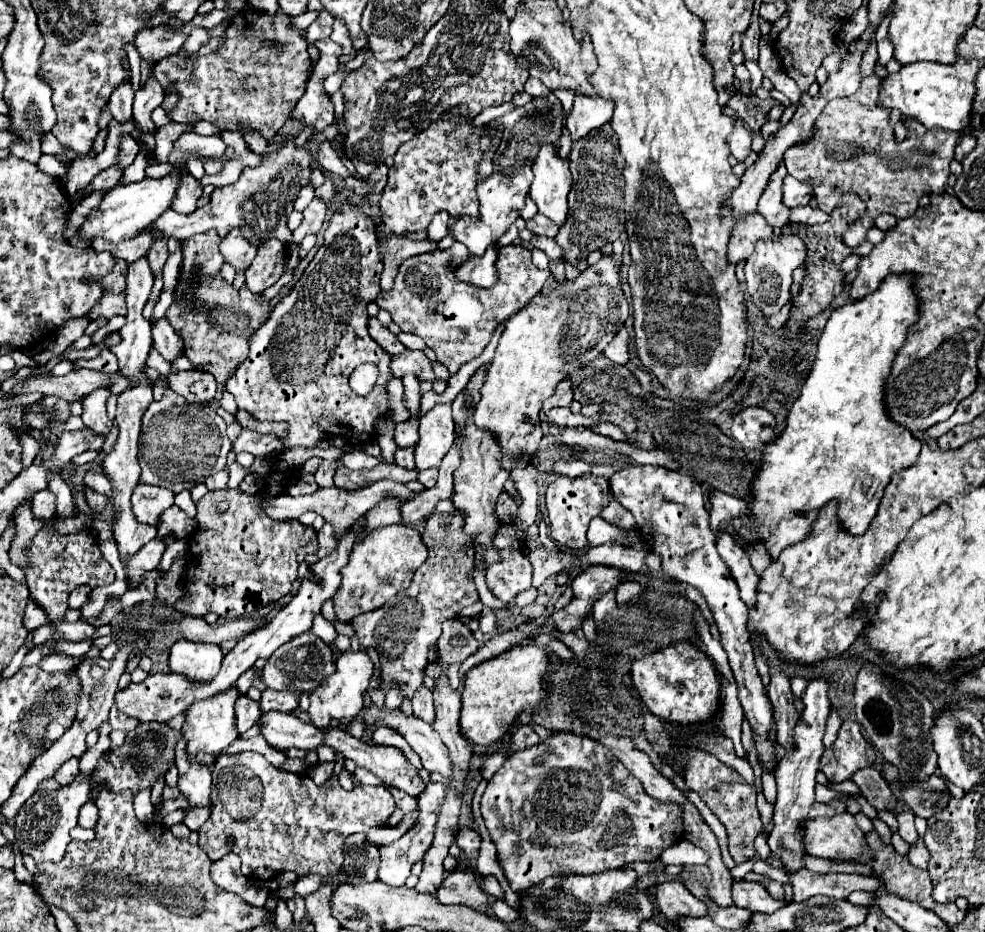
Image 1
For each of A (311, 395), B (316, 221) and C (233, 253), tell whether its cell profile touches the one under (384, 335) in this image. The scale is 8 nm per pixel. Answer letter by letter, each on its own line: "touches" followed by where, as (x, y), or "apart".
A: touches (376, 341)
B: apart
C: apart

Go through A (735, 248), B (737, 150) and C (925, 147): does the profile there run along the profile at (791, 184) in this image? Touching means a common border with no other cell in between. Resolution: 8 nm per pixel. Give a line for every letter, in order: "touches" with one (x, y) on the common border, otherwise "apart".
A: apart
B: apart
C: touches (800, 180)

